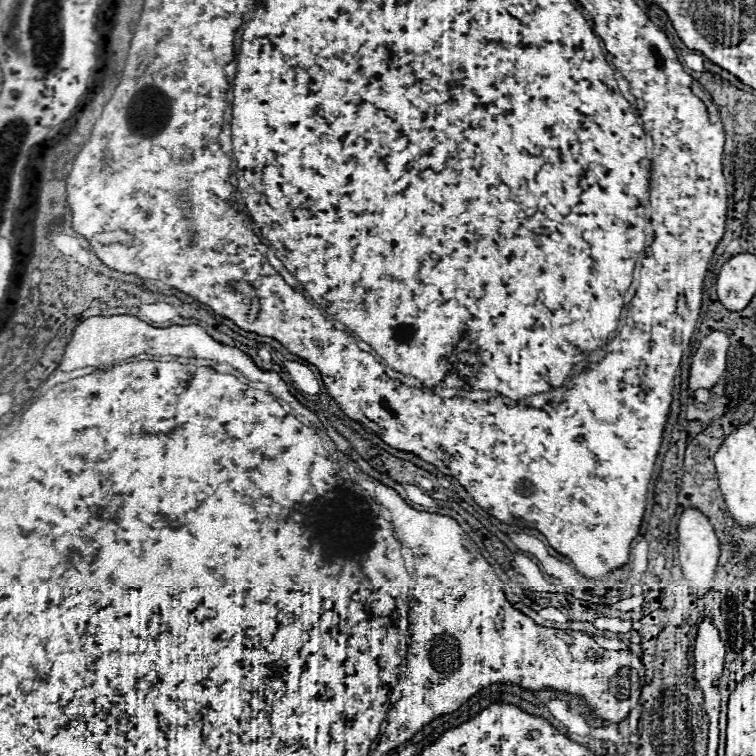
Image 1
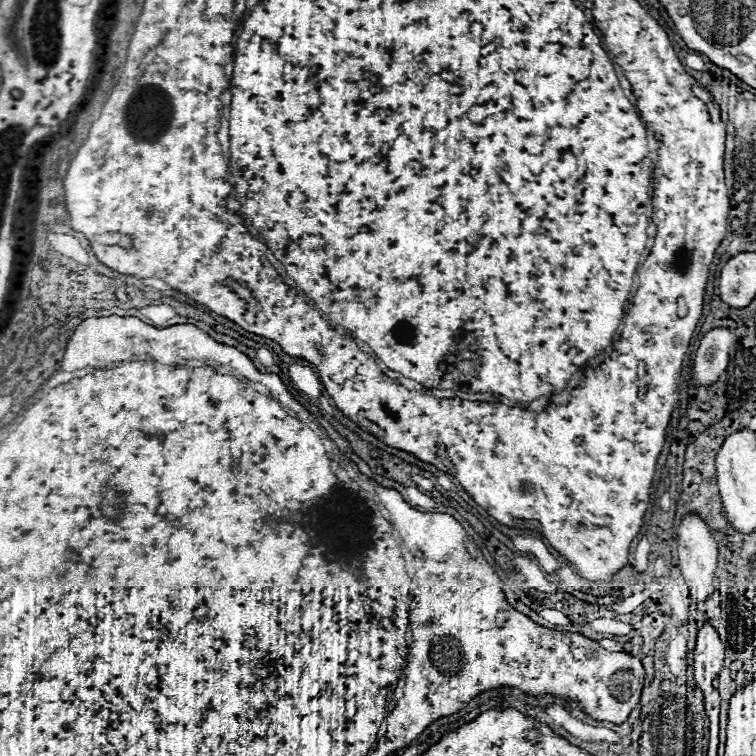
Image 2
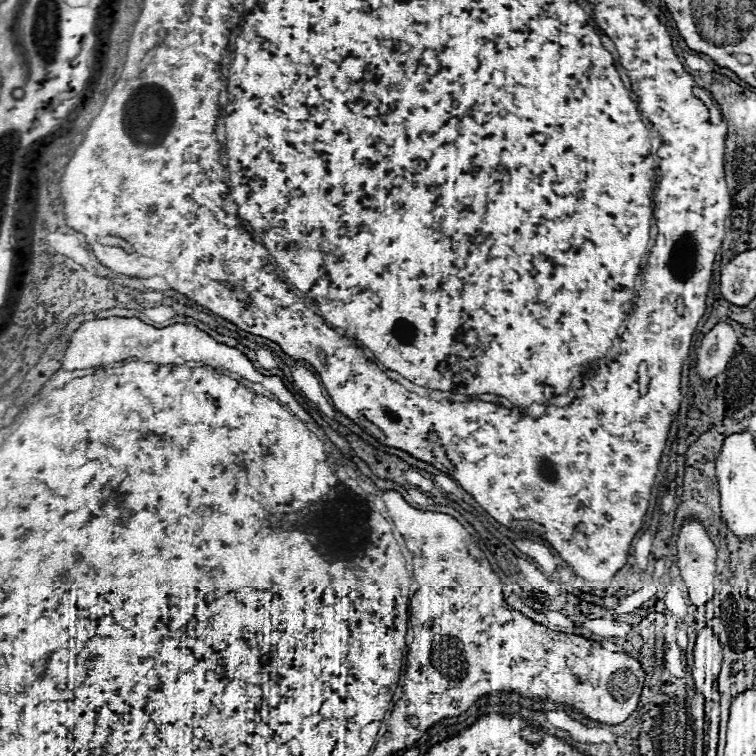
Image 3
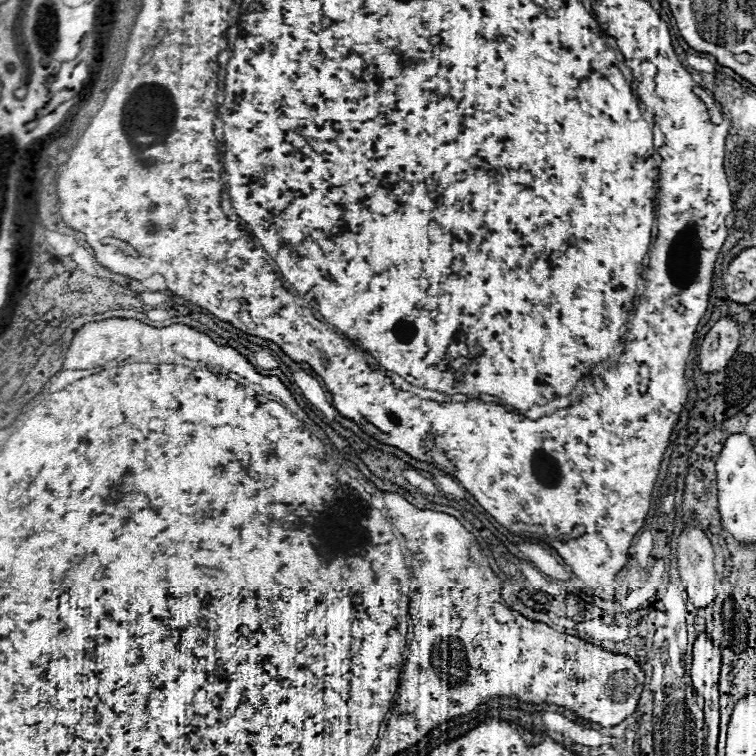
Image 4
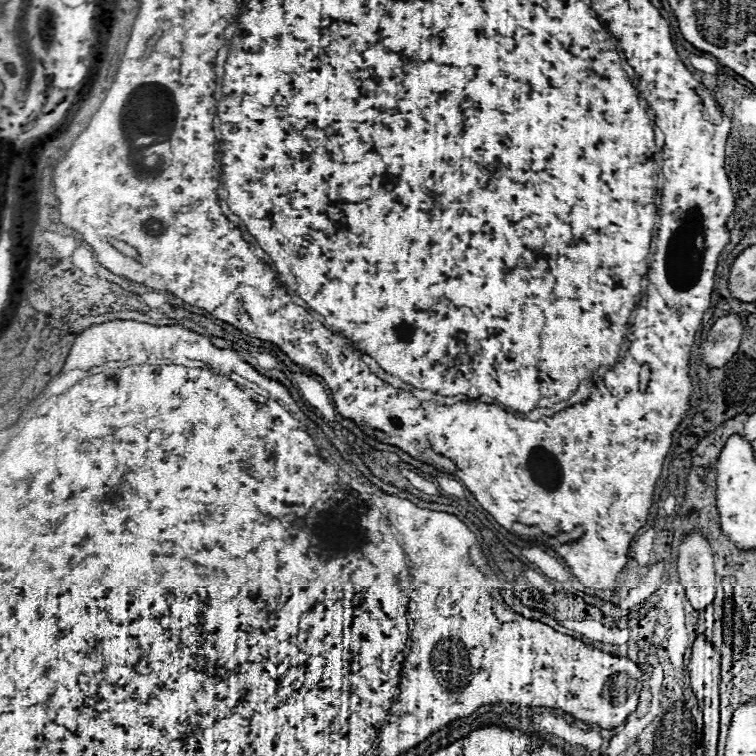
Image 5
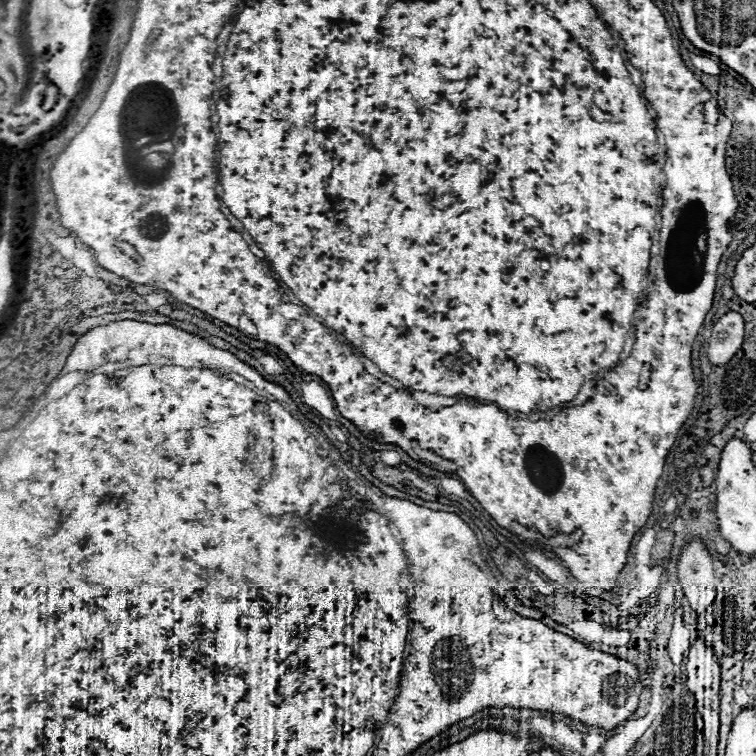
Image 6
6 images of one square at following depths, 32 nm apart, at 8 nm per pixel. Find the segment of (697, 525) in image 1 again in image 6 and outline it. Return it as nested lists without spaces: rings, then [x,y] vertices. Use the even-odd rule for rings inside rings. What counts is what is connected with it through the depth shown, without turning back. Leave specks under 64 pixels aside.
[[[700,540],[682,548],[678,560],[678,580],[686,600],[690,602],[690,608],[696,614],[702,614],[708,606],[712,606],[716,594],[712,556]]]

